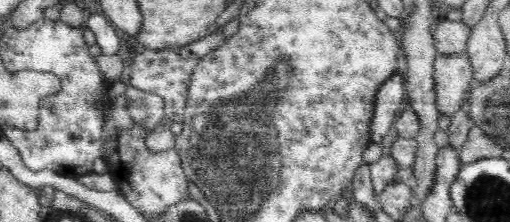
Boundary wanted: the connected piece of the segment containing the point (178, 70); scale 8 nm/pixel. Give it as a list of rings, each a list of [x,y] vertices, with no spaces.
[[[218,31],[209,33],[206,37],[192,41],[192,43],[182,47],[170,47],[170,49],[162,49],[162,51],[146,49],[141,53],[134,53],[132,61],[126,65],[129,70],[123,80],[136,89],[159,95],[163,99],[165,117],[173,123],[183,122],[187,91],[193,70],[206,53],[214,51],[224,41],[226,41],[226,38],[221,31]]]

